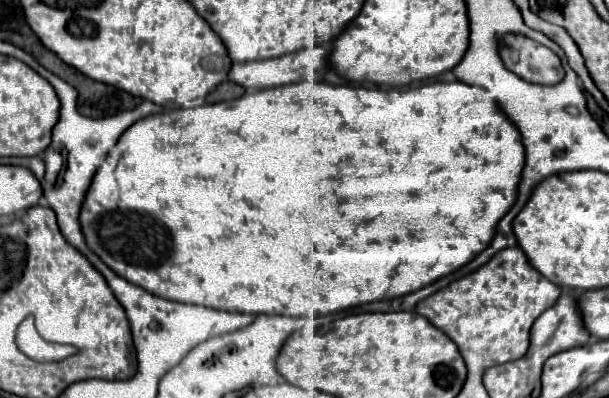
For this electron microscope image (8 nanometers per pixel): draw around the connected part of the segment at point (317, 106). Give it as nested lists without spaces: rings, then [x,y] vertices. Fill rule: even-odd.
[[[297,82],[297,84],[287,84],[281,88],[267,88],[267,90],[257,90],[257,92],[247,92],[241,98],[229,100],[229,102],[217,102],[217,104],[207,104],[207,106],[199,106],[199,108],[189,108],[189,110],[175,110],[169,114],[153,114],[147,116],[139,122],[135,122],[129,130],[123,132],[123,136],[119,138],[119,142],[115,144],[115,148],[109,152],[109,156],[105,158],[105,162],[101,164],[101,168],[97,170],[93,184],[87,192],[83,210],[81,210],[81,226],[85,232],[85,240],[89,244],[89,248],[93,252],[97,252],[97,256],[109,266],[113,268],[119,276],[123,276],[125,280],[145,288],[147,292],[161,296],[161,298],[169,298],[175,302],[189,302],[189,304],[199,304],[199,306],[209,306],[215,310],[227,310],[227,312],[245,312],[245,314],[283,314],[283,316],[325,316],[325,314],[333,314],[339,310],[347,310],[353,308],[357,304],[367,304],[367,302],[375,302],[375,300],[389,300],[389,298],[397,298],[397,296],[405,296],[409,292],[415,292],[417,288],[423,288],[451,272],[455,272],[457,268],[465,266],[467,262],[471,262],[477,254],[481,254],[489,242],[495,236],[495,228],[499,224],[499,220],[509,212],[509,208],[515,204],[517,200],[517,188],[521,182],[521,172],[523,172],[523,164],[525,164],[525,148],[521,142],[521,132],[517,130],[517,126],[513,126],[513,122],[509,122],[509,116],[501,110],[501,106],[487,98],[487,92],[477,88],[477,86],[469,86],[463,82],[433,82],[429,86],[421,86],[421,88],[413,88],[407,92],[401,90],[381,90],[381,88],[355,88],[351,84],[329,84],[329,82]]]

